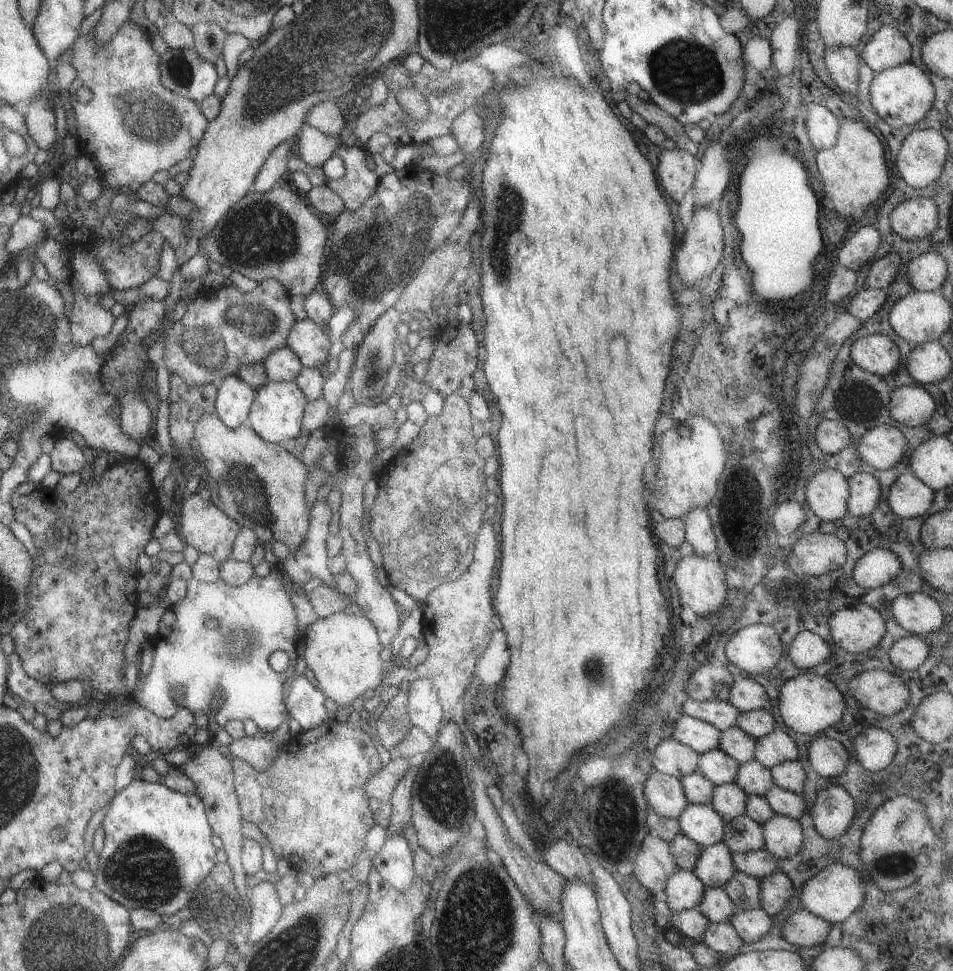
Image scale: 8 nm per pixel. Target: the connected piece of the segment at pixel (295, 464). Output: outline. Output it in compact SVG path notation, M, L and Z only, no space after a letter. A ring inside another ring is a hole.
M215 414L199 418L199 422L193 426L193 438L199 444L195 452L197 462L207 472L207 476L201 482L201 490L205 492L205 496L217 508L221 508L231 520L239 522L241 528L249 528L251 532L255 532L259 544L265 544L265 542L271 544L273 540L279 540L291 552L297 552L309 532L309 512L311 512L311 508L307 508L305 492L303 492L309 468L301 464L299 456L287 452L283 446L265 442L247 424L235 430L229 430Z

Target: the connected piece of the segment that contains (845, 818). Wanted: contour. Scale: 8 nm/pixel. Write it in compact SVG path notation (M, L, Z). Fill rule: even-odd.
M827 786L827 790L819 790L811 808L813 828L819 836L827 840L839 840L853 824L853 816L857 814L855 800L841 786Z

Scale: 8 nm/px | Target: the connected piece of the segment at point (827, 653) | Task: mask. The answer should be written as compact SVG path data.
M799 632L787 646L785 654L799 670L805 670L805 672L809 672L809 668L823 664L831 658L831 650L827 642L823 642L815 632Z

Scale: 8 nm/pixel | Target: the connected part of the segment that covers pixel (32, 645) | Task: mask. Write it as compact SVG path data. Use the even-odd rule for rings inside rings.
M137 458L123 460L123 464L107 466L97 482L93 482L93 478L91 482L81 482L63 498L41 486L27 496L13 492L9 496L9 504L13 508L15 520L29 530L33 544L37 548L53 546L53 558L63 558L61 564L53 560L33 568L31 586L27 588L27 612L9 632L9 636L15 640L15 654L23 672L45 686L71 680L89 680L93 692L109 694L121 702L121 698L125 698L123 648L127 642L129 624L137 612L139 598L139 570L135 560L159 530L157 520L163 514L157 490L149 480L147 466Z

